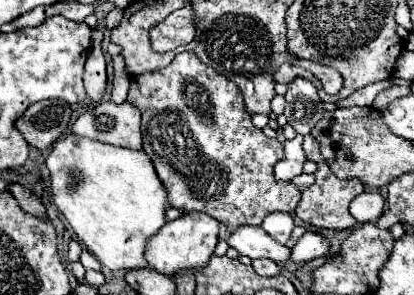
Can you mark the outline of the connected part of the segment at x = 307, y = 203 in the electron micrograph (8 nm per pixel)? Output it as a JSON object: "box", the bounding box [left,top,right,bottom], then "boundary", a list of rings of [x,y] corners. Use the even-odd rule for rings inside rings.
{"box":[296,136,364,230],"boundary":[[[306,136],[304,138],[304,152],[306,152],[306,158],[308,160],[312,160],[312,162],[318,164],[318,170],[314,174],[316,182],[302,192],[302,198],[300,198],[298,206],[296,206],[296,216],[302,222],[312,224],[312,226],[318,226],[318,228],[332,228],[332,230],[352,228],[356,224],[356,220],[348,212],[348,204],[352,202],[354,196],[358,196],[358,194],[364,192],[364,184],[358,182],[358,180],[338,180],[332,174],[332,170],[328,166],[324,166],[324,158],[318,152],[318,142],[312,136]]]}

